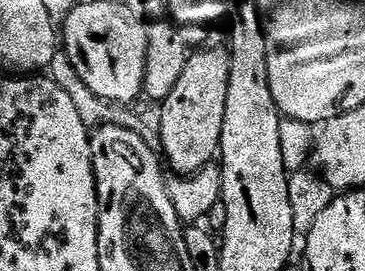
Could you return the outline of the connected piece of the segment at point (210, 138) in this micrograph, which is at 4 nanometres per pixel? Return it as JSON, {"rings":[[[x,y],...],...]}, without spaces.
{"rings":[[[227,46],[208,47],[205,51],[193,50],[186,61],[186,69],[182,69],[182,77],[178,77],[178,85],[170,97],[162,100],[161,143],[163,158],[174,172],[181,176],[190,176],[209,166],[217,158],[222,137],[222,117],[226,117],[226,89],[230,81],[230,57]]]}

